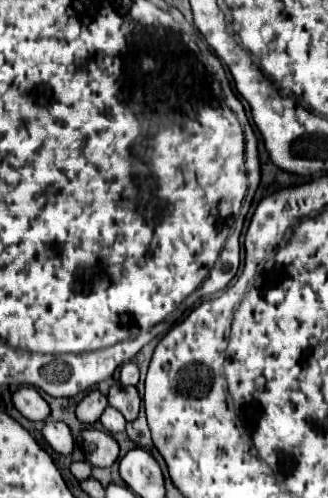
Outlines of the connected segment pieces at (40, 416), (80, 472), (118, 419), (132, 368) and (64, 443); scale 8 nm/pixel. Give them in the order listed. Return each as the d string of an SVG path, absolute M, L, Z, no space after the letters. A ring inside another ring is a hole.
M33 386L19 388L13 394L13 404L31 422L43 422L51 414L49 404L43 400L43 396L39 394L39 390L33 388Z
M75 462L73 466L71 466L71 472L73 472L73 476L81 482L81 480L85 480L85 478L91 478L91 466L89 466L89 462Z
M107 406L105 412L103 412L103 416L101 416L101 424L103 424L103 428L105 428L107 432L119 434L119 432L125 430L125 424L127 424L127 422L125 422L125 418L123 418L121 412L117 412L117 410L113 410L111 406Z
M127 362L127 364L121 366L119 382L123 386L137 386L137 382L139 382L139 368L137 368L135 362Z
M45 422L43 436L55 452L59 452L63 456L69 456L73 452L75 442L73 442L71 430L65 422Z

